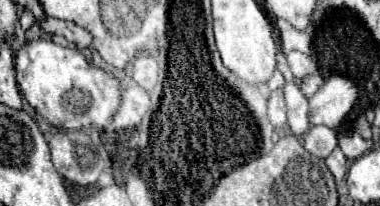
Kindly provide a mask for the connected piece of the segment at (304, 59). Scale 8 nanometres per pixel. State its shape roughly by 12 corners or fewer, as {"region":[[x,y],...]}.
{"region":[[299,50],[287,54],[295,78],[317,72],[317,58]]}

